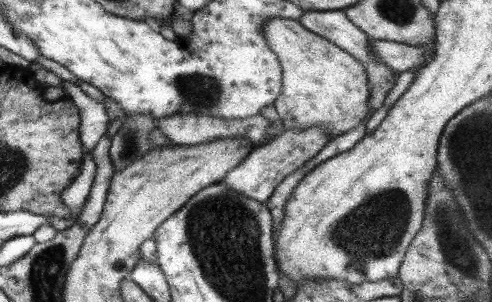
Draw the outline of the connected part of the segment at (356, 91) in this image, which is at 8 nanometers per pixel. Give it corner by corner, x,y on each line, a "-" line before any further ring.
269,17
259,32
281,69
281,88
271,104
282,120
284,130
322,126
327,129
327,137
333,139
366,117
367,73
349,53
304,29
293,18

